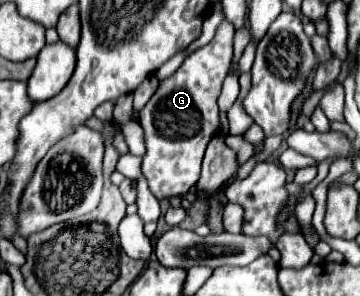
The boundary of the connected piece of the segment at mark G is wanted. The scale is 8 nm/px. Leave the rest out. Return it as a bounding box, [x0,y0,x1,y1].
[139,21,233,199]

